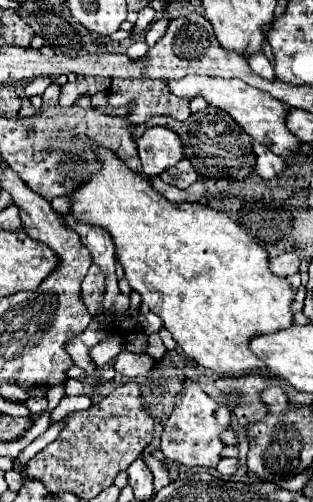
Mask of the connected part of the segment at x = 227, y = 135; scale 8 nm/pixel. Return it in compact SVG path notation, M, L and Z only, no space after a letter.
M210 104L196 114L190 114L188 120L172 120L170 116L152 116L152 120L144 126L168 126L184 140L184 156L192 162L194 170L204 180L212 180L212 184L222 184L228 180L248 180L248 174L256 168L256 154L252 148L250 136L228 116L228 112L220 112Z

